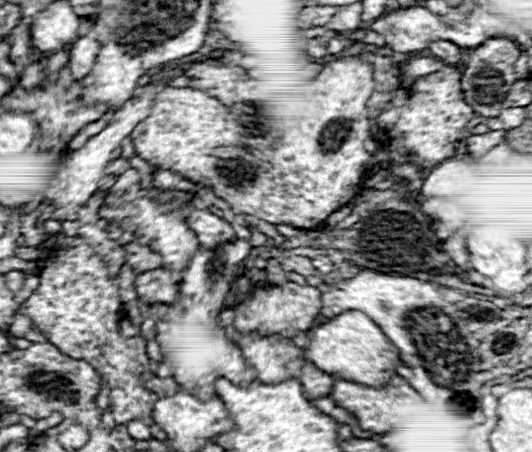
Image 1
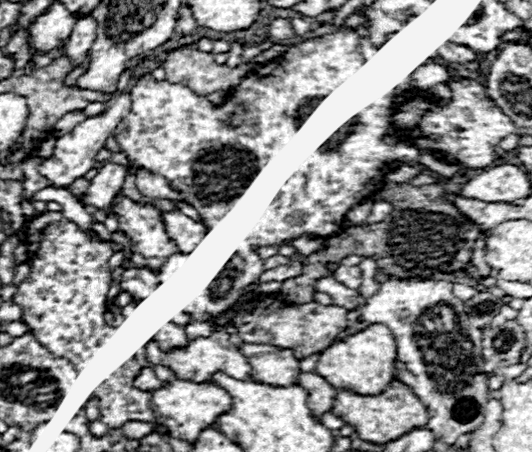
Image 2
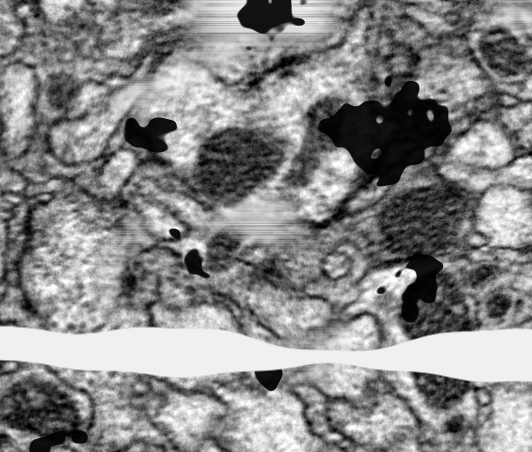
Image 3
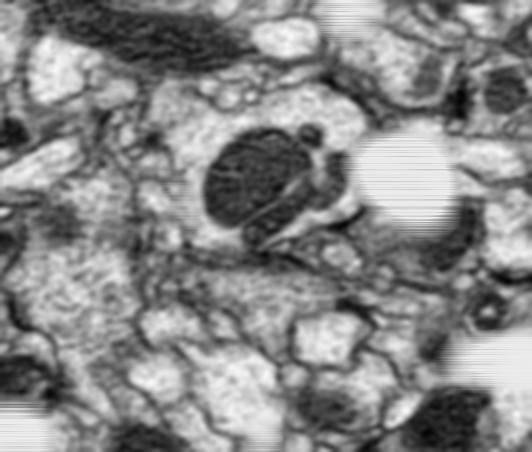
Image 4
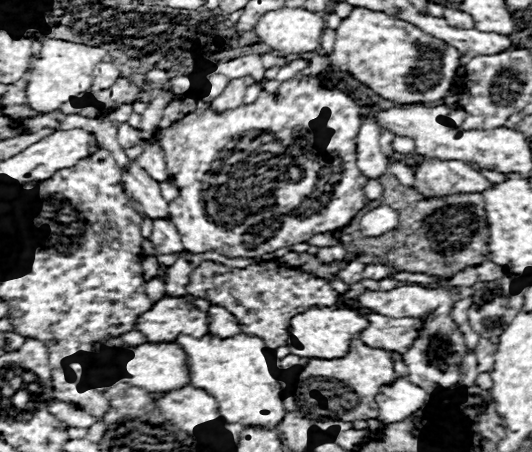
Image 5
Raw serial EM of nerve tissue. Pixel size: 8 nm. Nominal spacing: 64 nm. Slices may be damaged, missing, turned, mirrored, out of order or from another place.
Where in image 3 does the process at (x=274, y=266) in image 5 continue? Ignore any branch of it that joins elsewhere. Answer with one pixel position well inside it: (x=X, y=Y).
(x=268, y=296)

